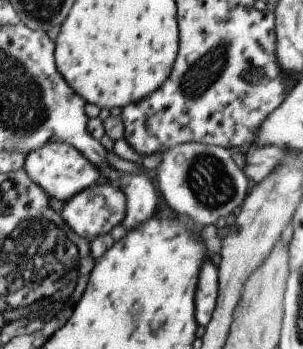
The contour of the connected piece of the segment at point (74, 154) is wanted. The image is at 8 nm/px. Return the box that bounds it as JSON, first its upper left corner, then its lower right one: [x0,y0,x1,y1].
[22,141,100,202]

